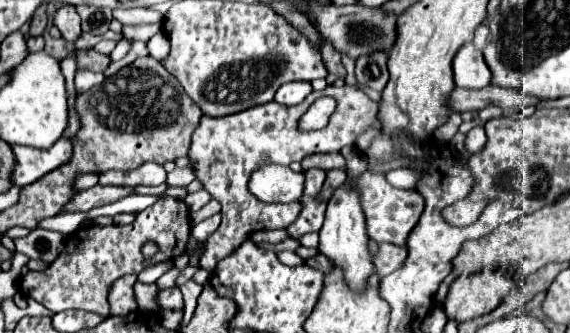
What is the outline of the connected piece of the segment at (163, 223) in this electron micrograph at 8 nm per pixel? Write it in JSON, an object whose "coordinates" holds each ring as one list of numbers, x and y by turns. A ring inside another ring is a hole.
{"coordinates":[[162,199,152,207,138,213,132,225,108,225,108,227,80,227,78,231,64,237,64,249,54,263,44,271,28,271,20,277,18,289,24,297,42,303,52,313,66,309,82,309,98,315,108,315,108,291,110,283,128,273,140,273,148,265,168,261,186,251,190,235,188,207,180,199],[144,243,156,243,158,253,152,257,142,255]]}

